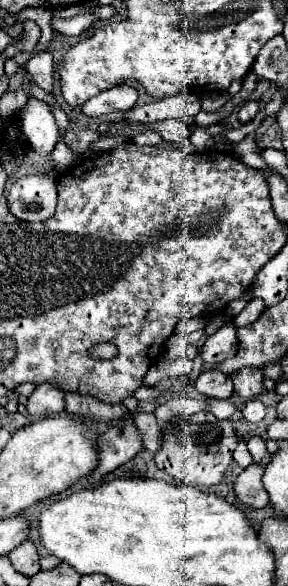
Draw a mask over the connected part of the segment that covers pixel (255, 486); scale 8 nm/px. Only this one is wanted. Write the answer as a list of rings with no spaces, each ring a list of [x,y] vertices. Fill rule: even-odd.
[[[252,463],[248,469],[244,469],[238,475],[234,485],[236,497],[252,509],[262,509],[268,505],[268,493],[262,485],[262,475],[264,475],[264,467],[258,463]]]

